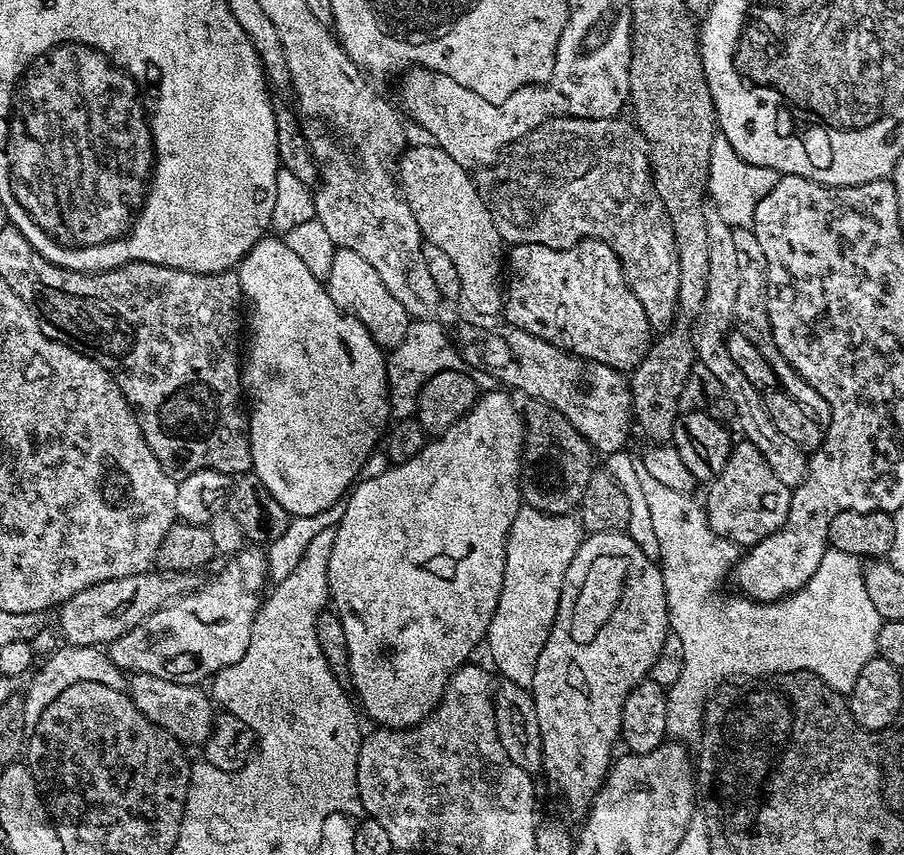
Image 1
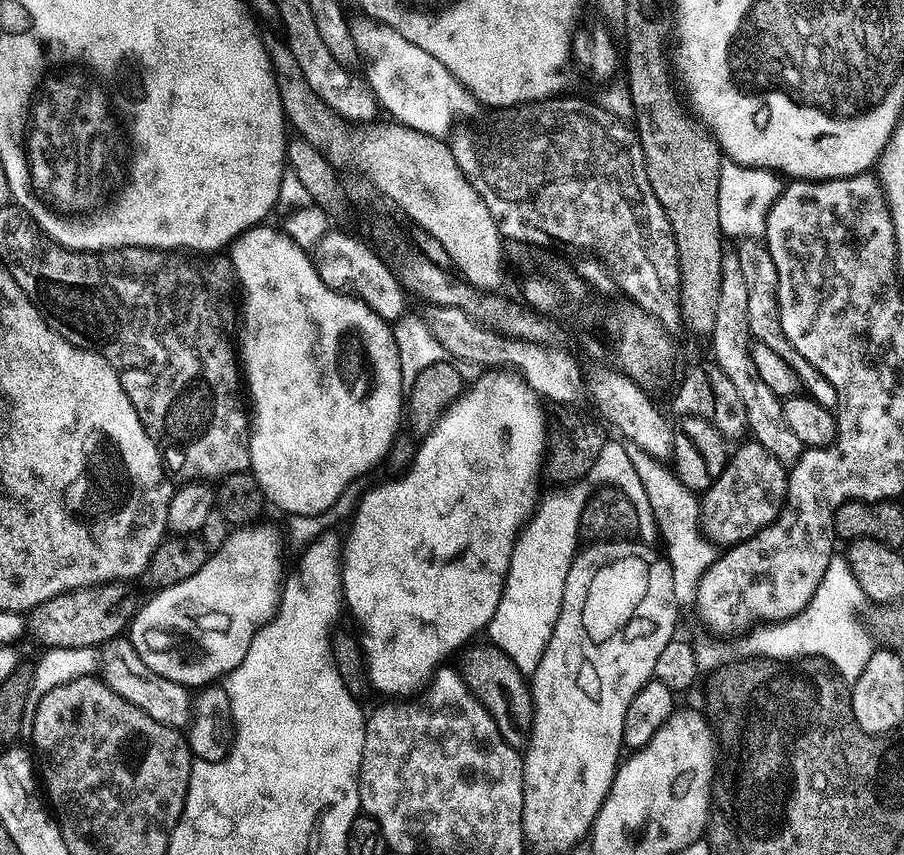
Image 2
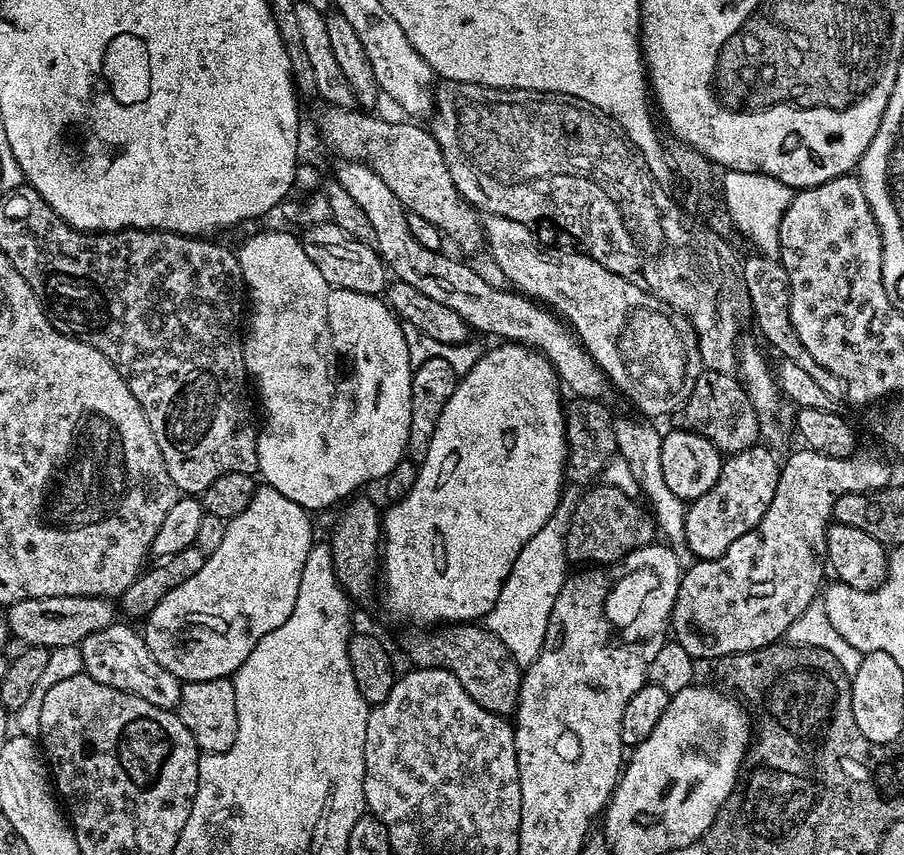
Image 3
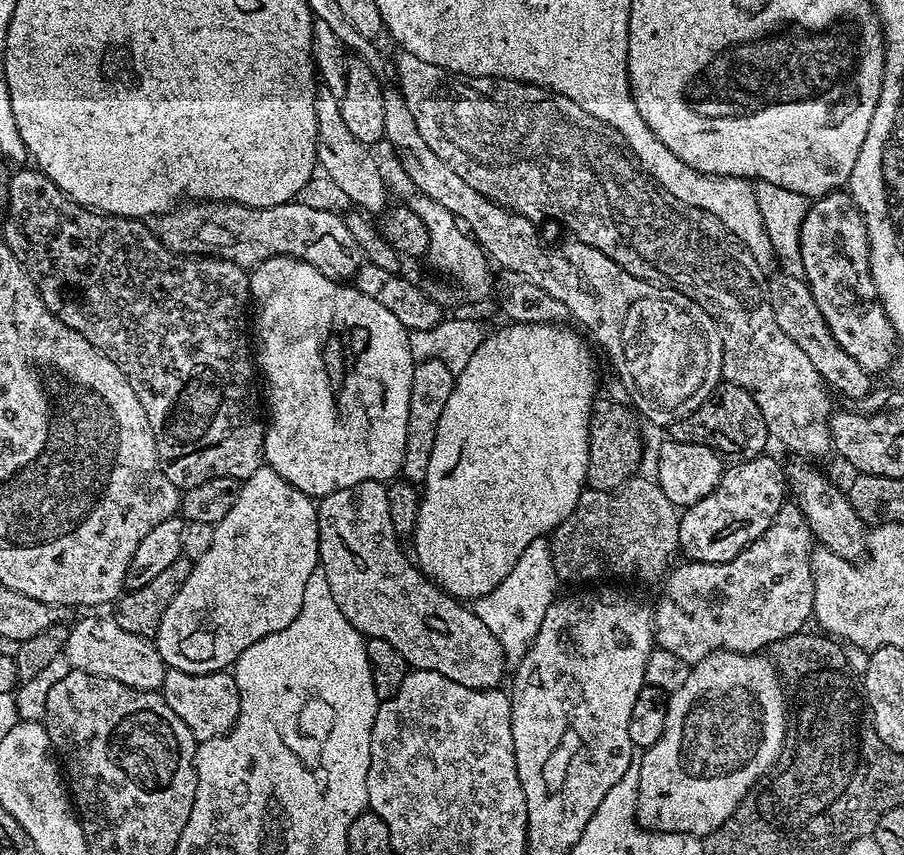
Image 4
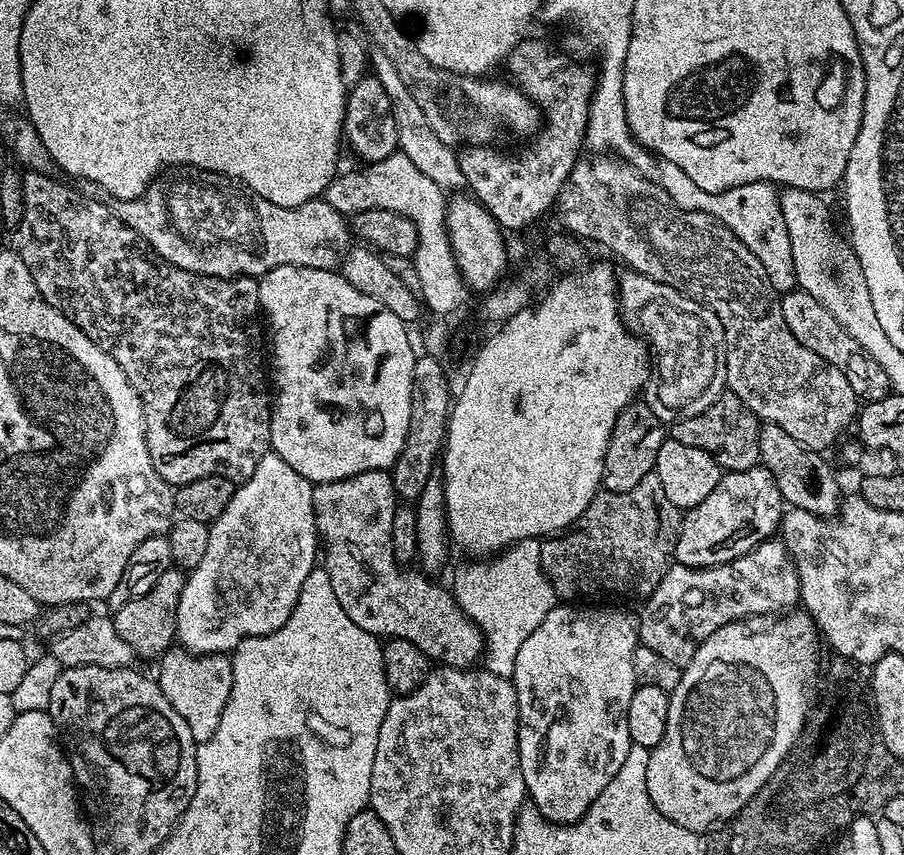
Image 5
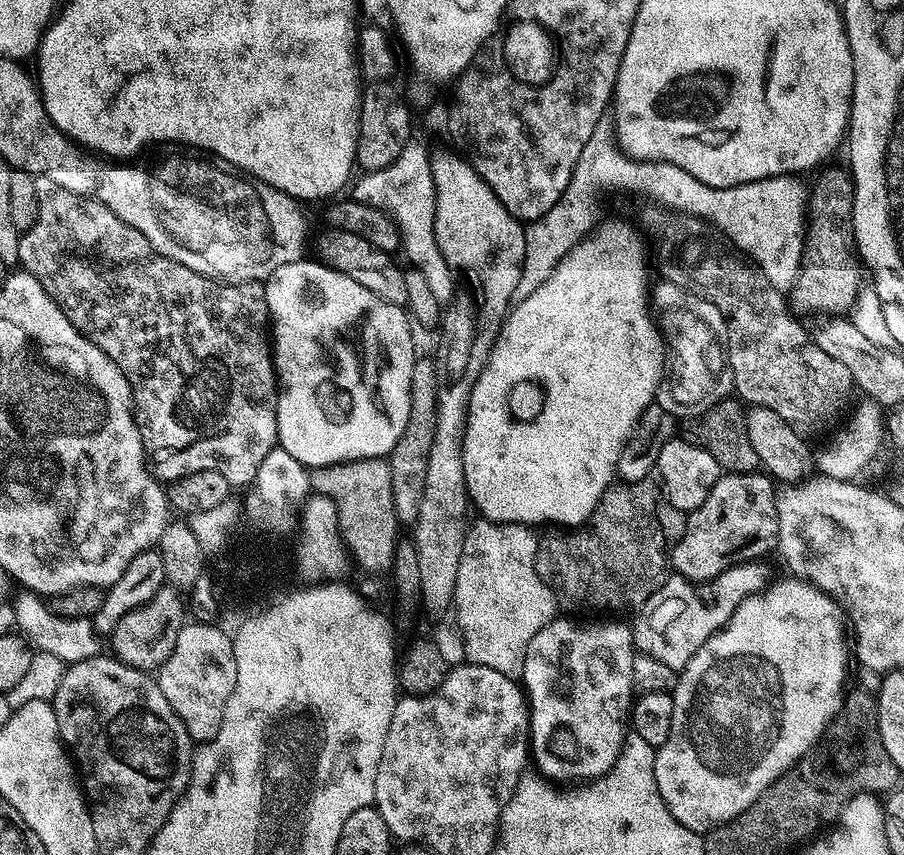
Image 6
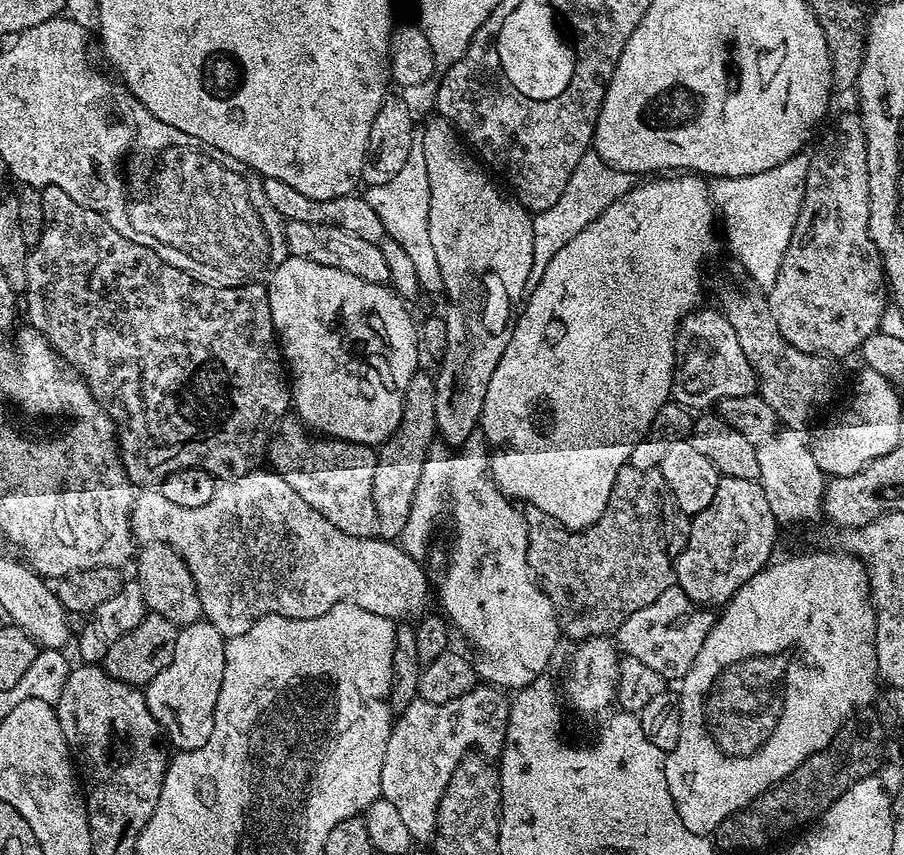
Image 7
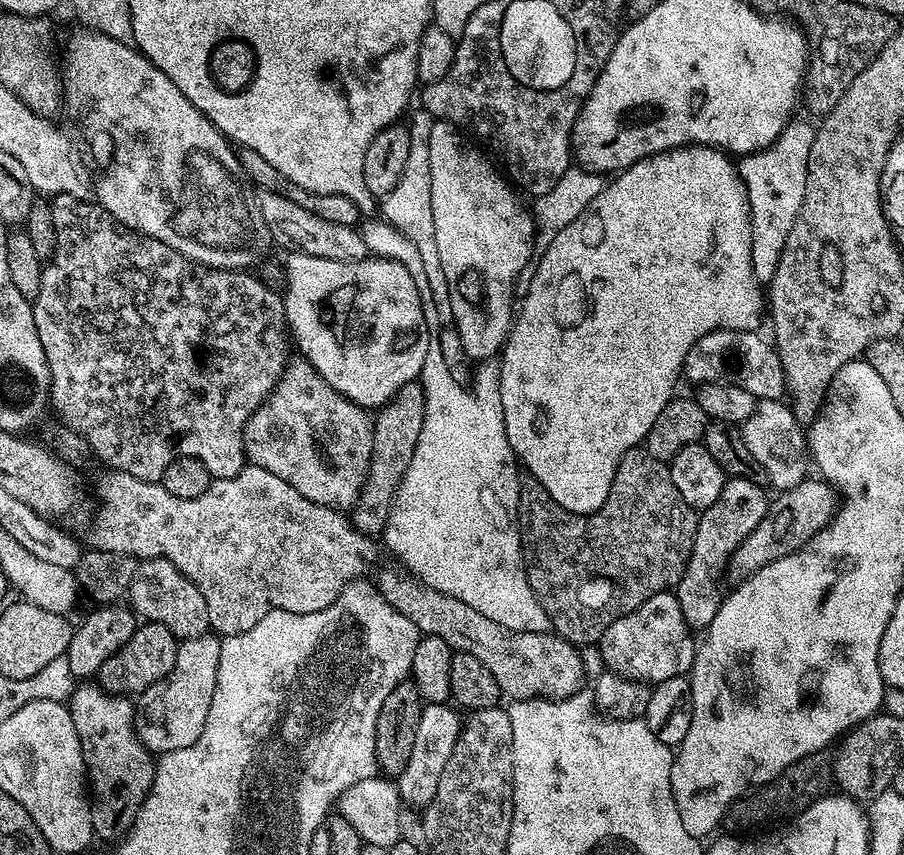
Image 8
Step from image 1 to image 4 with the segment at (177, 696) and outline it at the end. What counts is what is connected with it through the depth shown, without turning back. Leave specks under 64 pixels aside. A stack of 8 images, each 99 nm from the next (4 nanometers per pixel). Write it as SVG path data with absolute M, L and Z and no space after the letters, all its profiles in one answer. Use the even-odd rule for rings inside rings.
M88 614L78 624L78 634L69 633L63 655L73 671L94 674L96 677L113 678L132 689L159 691L164 684L167 665L155 645L145 637L129 634L118 626L113 617L96 617Z

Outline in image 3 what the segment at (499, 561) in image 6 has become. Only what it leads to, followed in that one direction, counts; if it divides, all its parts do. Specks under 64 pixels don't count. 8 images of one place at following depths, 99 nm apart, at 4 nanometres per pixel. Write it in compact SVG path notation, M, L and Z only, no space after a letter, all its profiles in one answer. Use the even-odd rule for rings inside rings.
M572 486L565 487L560 505L554 510L546 526L542 526L542 530L538 530L538 534L534 534L534 538L530 538L526 546L522 546L494 606L486 617L487 628L500 639L506 650L510 650L514 662L518 662L521 669L528 668L534 662L534 658L538 658L546 638L550 610L554 610L554 598L558 598L565 580L570 575L566 534L570 518L576 509L577 499L577 489Z

